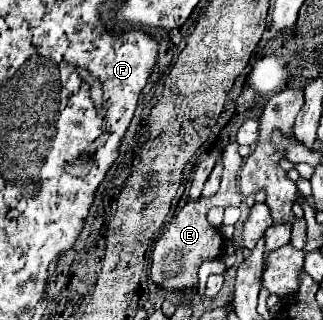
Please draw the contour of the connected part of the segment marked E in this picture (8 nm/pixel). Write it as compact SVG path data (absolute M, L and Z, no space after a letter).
M199 198L195 202L187 202L171 220L169 228L161 234L161 238L155 242L153 248L153 256L151 256L151 280L172 292L180 292L177 290L177 280L183 280L184 288L195 288L198 284L198 273L201 262L211 260L215 256L221 254L221 246L223 246L223 237L209 223L205 214L207 214L207 206L209 198Z

